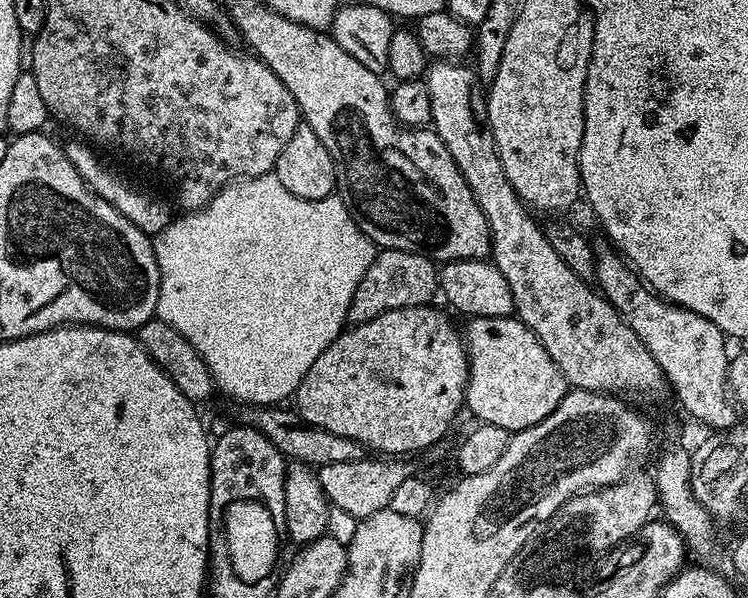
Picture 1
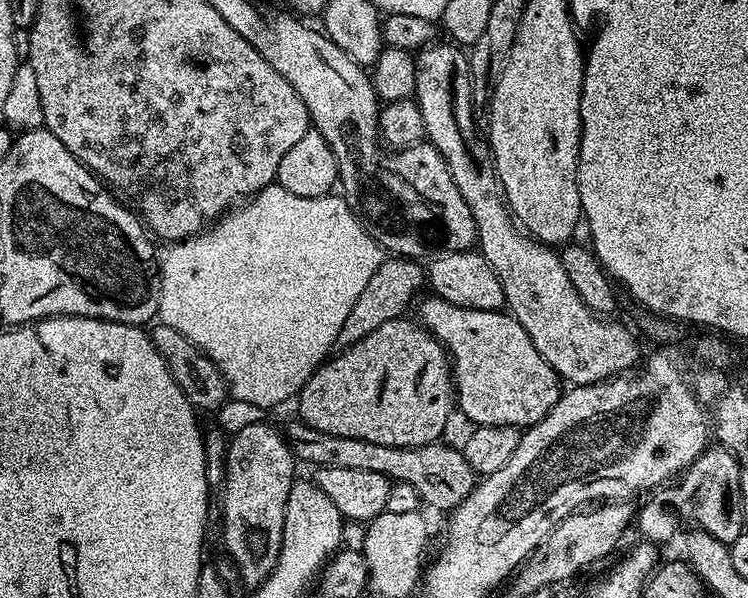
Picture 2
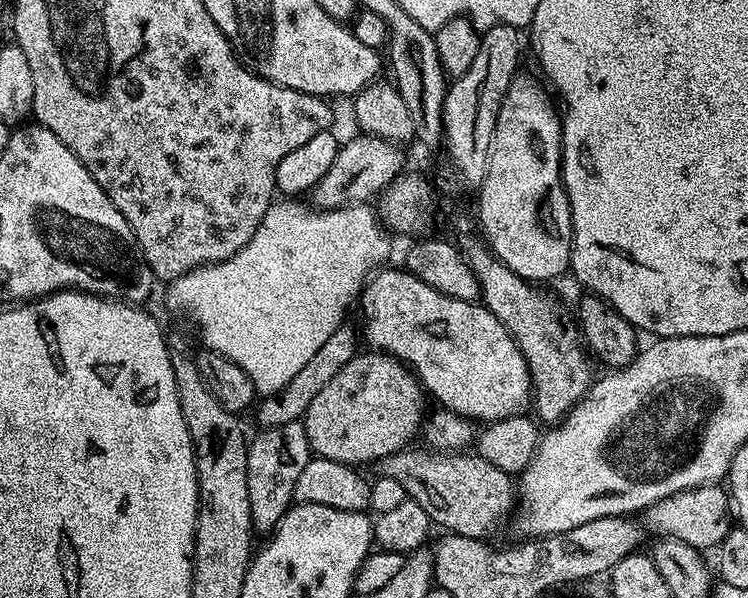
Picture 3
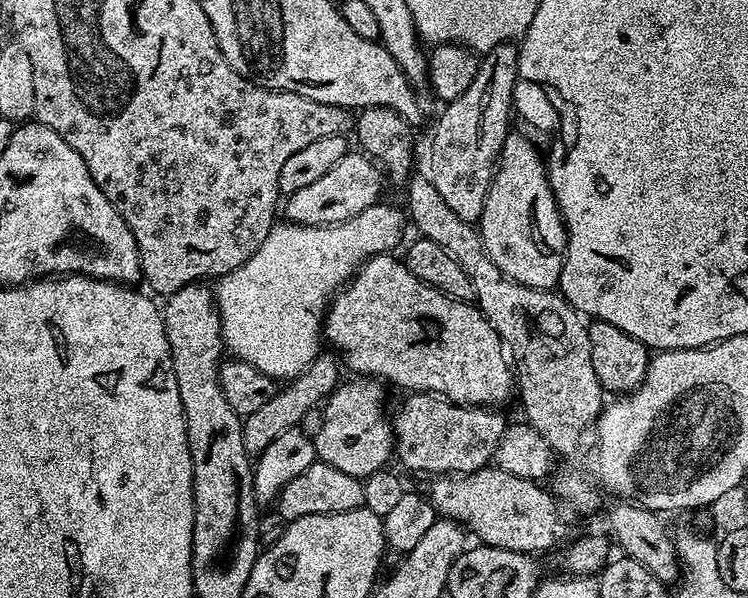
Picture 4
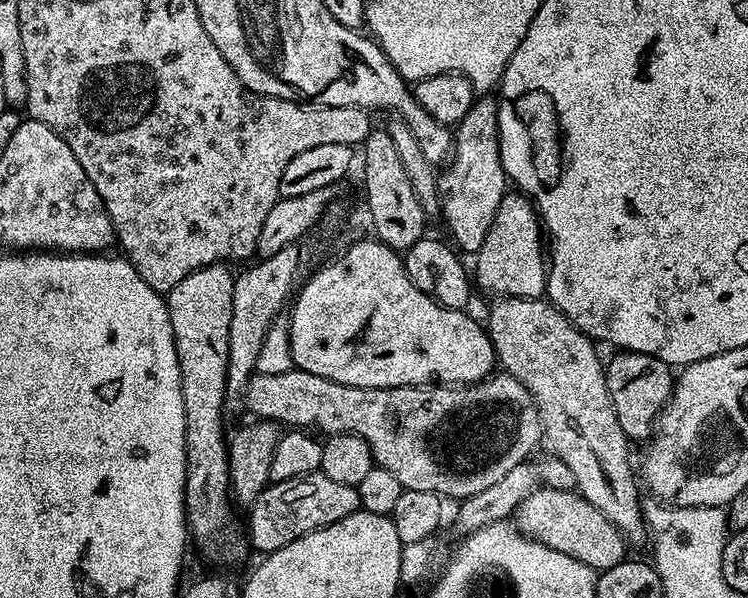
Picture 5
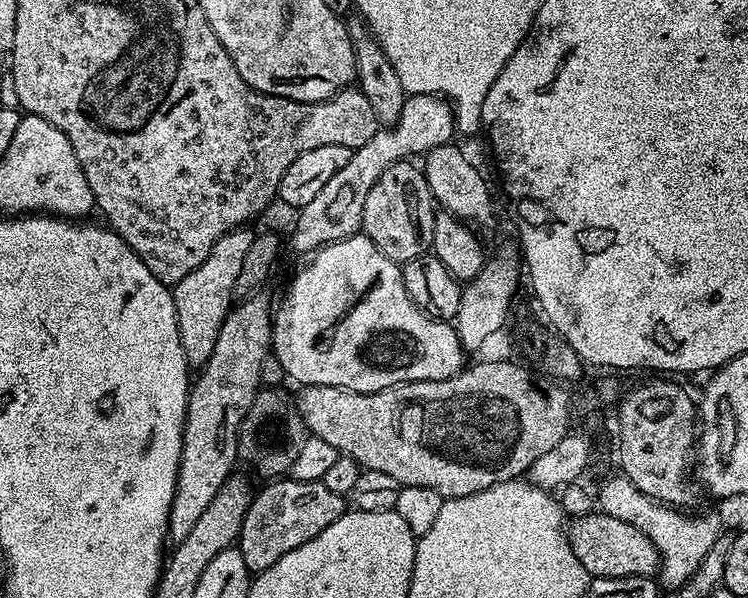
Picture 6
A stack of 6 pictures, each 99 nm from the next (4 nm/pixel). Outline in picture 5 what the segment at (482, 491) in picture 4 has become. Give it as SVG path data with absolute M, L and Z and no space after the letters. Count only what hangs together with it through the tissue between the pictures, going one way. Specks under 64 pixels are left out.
M537 487L516 507L514 520L532 540L550 546L550 550L558 550L558 554L570 554L570 558L578 558L578 562L591 568L613 568L626 558L626 545L620 531L602 510L590 506L577 491Z

